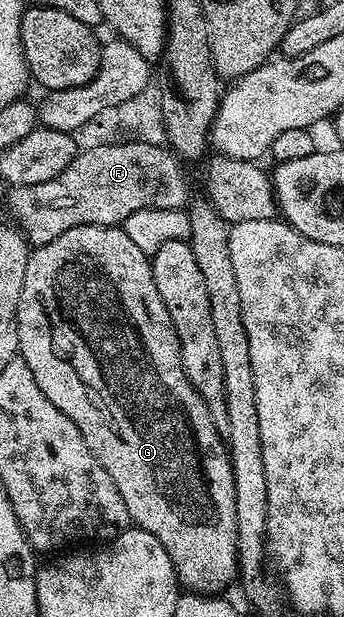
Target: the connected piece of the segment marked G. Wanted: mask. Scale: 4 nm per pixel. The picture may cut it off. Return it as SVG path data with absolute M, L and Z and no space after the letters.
M122 225L118 226L78 226L77 228L69 228L69 232L61 232L61 236L57 236L57 240L49 240L49 244L34 247L28 253L27 263L25 264L25 284L21 284L21 300L17 308L17 332L19 333L19 353L18 357L25 360L25 364L29 364L29 372L33 372L33 380L37 380L37 388L41 388L41 392L45 392L45 396L53 403L57 404L57 408L61 408L61 412L65 412L65 416L69 416L69 420L73 420L73 424L77 424L77 428L81 432L81 436L85 440L85 444L89 444L89 448L93 452L93 456L97 456L97 460L101 464L101 468L105 468L105 472L109 472L109 476L113 476L113 484L117 484L117 492L121 492L121 500L125 500L125 508L129 508L129 516L132 523L138 529L149 532L153 536L157 536L157 540L161 540L161 548L165 548L165 552L169 554L169 560L175 569L175 576L179 579L179 585L184 591L195 595L215 596L230 584L236 581L239 573L239 553L237 552L237 508L235 507L235 493L233 492L233 472L231 471L231 456L227 453L224 439L221 437L221 430L217 427L216 419L211 417L209 408L205 404L205 400L193 388L193 384L185 376L183 365L181 364L181 352L179 351L179 341L177 340L177 332L173 328L173 320L169 320L169 312L165 312L165 300L161 300L161 292L157 292L157 284L153 280L153 268L149 255L141 252L141 248L137 248L137 244L133 244L133 240L129 240L129 236L124 232Z

